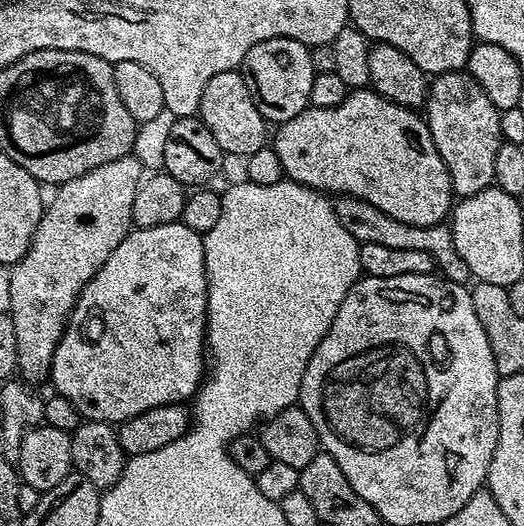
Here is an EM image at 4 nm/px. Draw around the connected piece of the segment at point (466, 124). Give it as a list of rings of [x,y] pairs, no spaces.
[[[469,71],[440,72],[429,81],[428,95],[424,105],[424,119],[440,158],[444,158],[444,166],[450,175],[455,197],[478,194],[494,184],[496,150],[500,150],[504,142],[500,130],[501,117],[502,112],[494,105],[492,98],[488,98],[484,90],[480,90],[480,86],[470,76]]]

